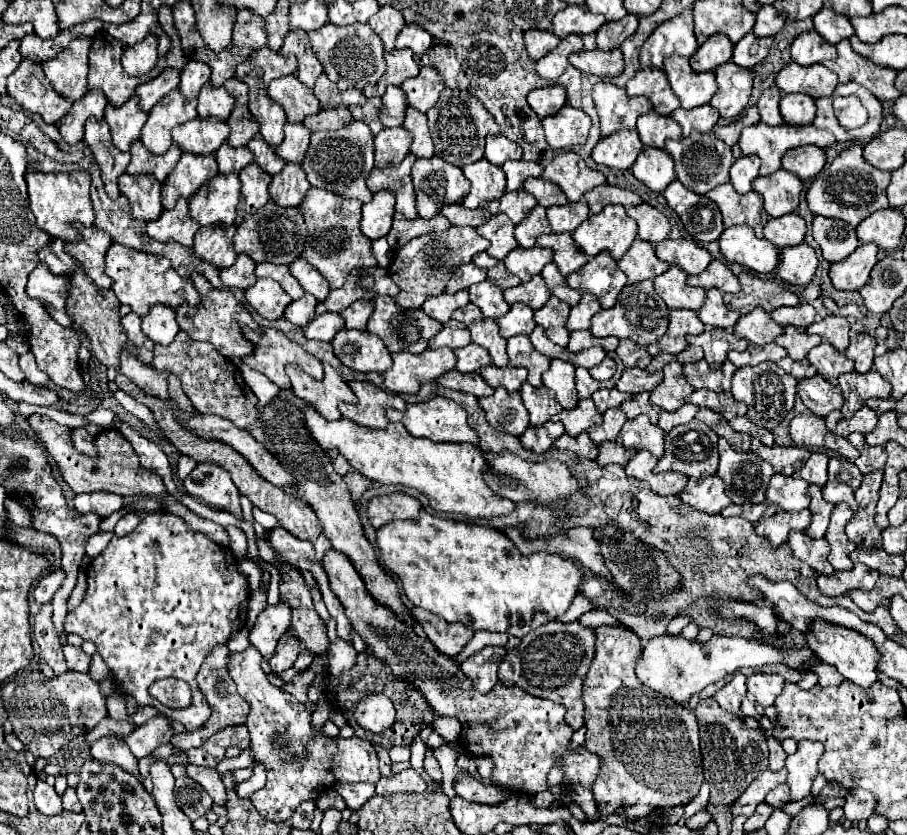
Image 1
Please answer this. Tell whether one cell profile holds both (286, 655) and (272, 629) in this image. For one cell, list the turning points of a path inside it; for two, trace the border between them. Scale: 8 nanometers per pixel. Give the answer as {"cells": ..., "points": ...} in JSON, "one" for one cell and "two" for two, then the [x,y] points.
{"cells":"two","points":[[268,661],[270,661],[270,658],[273,656],[274,650],[278,645],[278,640],[281,640],[281,637],[287,631],[290,630]]}

